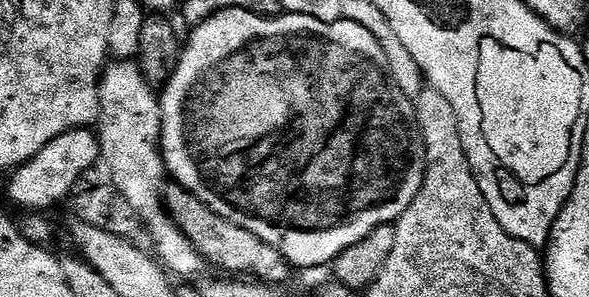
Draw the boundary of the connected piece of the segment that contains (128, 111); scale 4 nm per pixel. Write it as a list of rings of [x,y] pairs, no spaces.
[[[112,61],[105,66],[100,77],[100,118],[98,120],[98,138],[103,166],[112,175],[119,198],[128,202],[128,207],[144,222],[159,262],[173,276],[196,275],[200,266],[206,263],[204,256],[198,254],[192,242],[184,235],[183,229],[176,226],[166,206],[166,164],[160,146],[160,100],[157,92],[140,72],[139,62]]]

